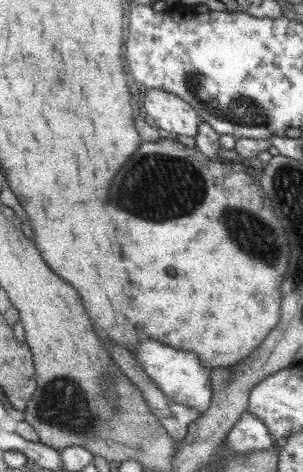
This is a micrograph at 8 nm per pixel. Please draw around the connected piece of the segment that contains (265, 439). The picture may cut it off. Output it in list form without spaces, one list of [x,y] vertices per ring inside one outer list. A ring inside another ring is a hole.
[[[246,411],[223,442],[227,449],[236,454],[273,450],[274,438],[267,430],[267,425],[256,414]]]

